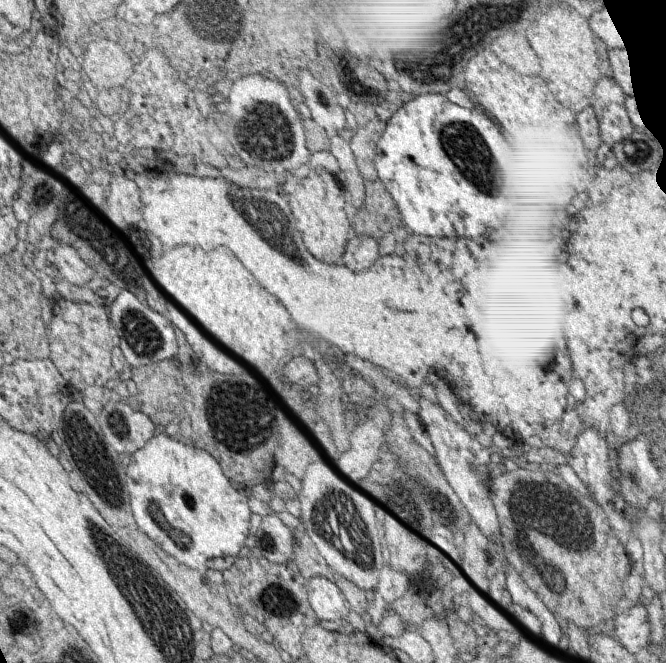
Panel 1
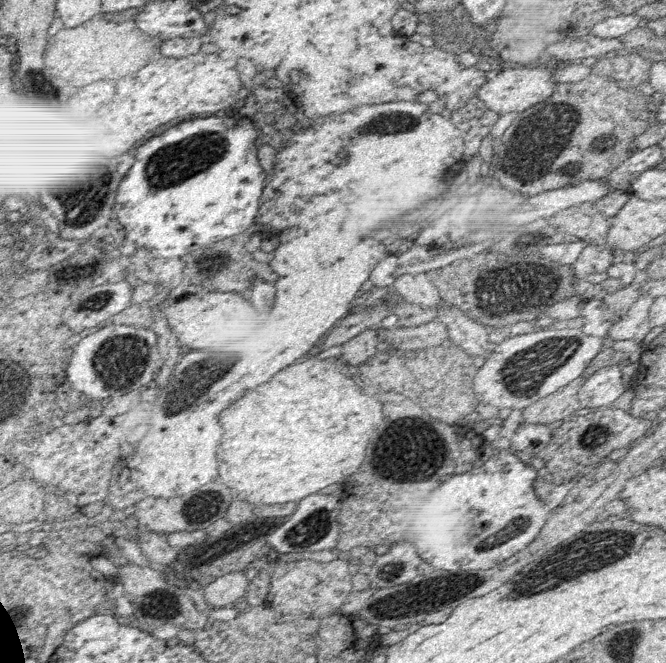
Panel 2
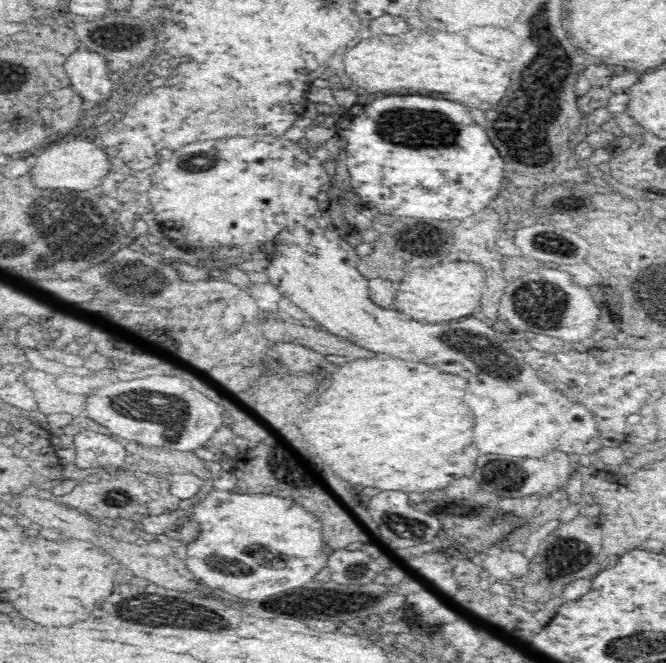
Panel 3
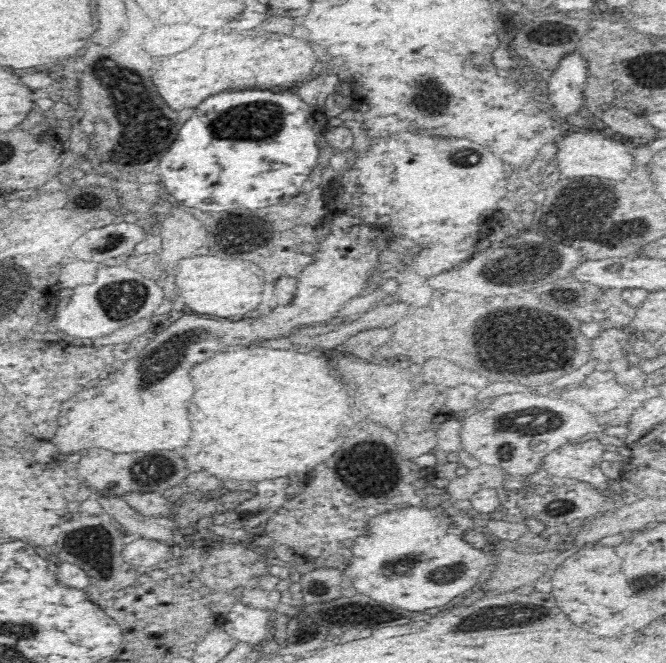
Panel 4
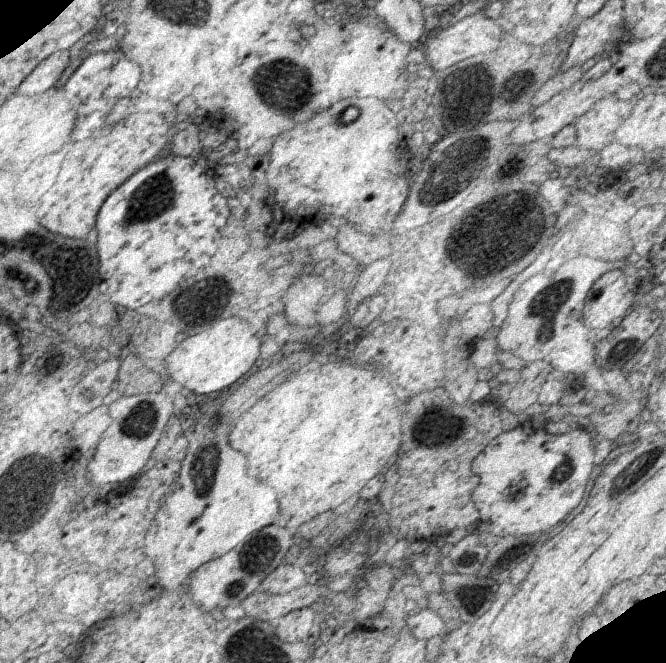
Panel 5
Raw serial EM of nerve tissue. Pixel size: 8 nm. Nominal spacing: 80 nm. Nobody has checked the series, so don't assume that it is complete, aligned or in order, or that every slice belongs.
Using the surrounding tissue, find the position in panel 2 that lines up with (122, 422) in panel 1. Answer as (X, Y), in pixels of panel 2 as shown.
(391, 562)

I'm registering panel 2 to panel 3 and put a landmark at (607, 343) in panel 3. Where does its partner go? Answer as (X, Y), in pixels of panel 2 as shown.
(68, 419)

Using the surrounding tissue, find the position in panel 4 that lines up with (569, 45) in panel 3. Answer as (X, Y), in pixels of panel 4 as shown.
(95, 43)

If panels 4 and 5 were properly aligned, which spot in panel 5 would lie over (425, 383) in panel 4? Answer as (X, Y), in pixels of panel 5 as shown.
(438, 323)

